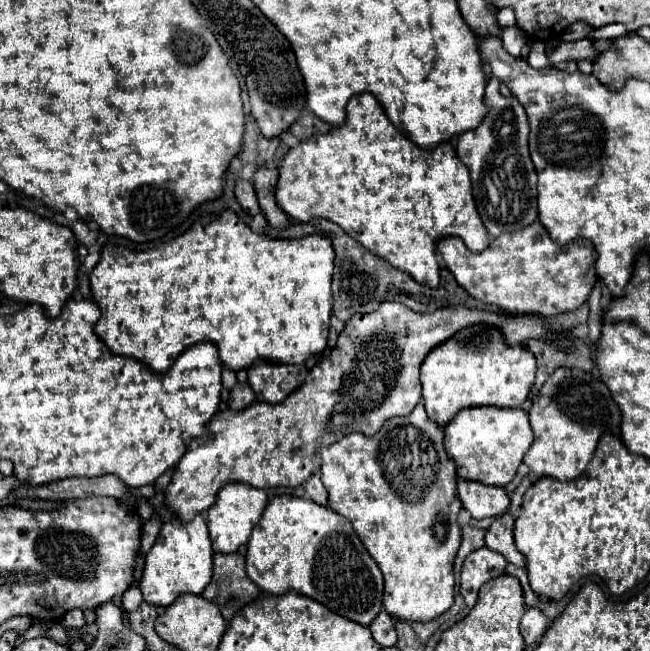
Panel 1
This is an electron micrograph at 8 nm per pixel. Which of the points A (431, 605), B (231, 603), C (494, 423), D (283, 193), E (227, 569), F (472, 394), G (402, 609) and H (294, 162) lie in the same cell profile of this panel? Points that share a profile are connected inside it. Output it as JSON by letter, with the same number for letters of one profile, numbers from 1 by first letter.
{"A":1,"B":2,"C":3,"D":4,"E":2,"F":5,"G":1,"H":4}

